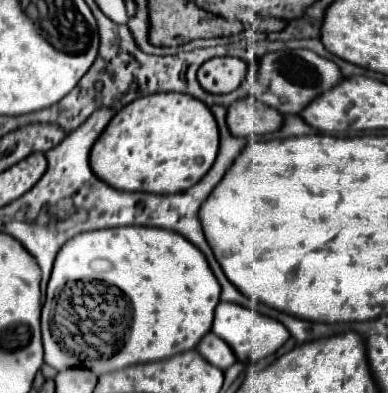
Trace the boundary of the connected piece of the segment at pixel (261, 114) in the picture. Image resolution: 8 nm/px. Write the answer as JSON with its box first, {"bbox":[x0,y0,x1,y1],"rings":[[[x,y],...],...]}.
{"bbox":[227,95,283,137],"rings":[[[253,95],[237,99],[227,107],[227,127],[235,137],[273,133],[283,125],[283,115],[257,101]]]}

